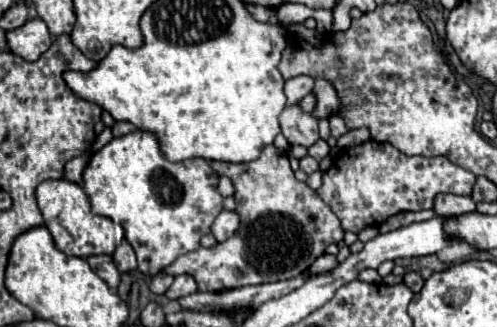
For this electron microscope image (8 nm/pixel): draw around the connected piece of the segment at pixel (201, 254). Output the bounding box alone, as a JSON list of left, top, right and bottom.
[164,145,344,291]

